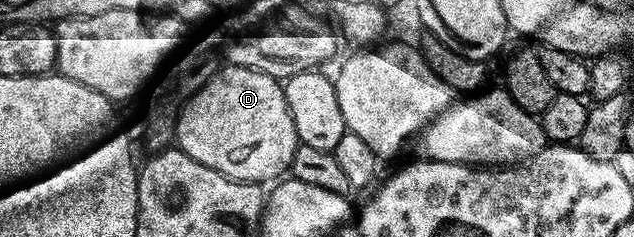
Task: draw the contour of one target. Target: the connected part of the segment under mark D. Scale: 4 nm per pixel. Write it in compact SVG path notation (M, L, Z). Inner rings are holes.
M226 65L226 68L219 70L213 79L210 79L201 91L190 99L177 120L177 146L188 157L200 161L200 165L208 165L208 169L216 169L221 175L226 175L230 179L236 179L239 183L261 183L269 184L269 179L278 181L283 178L294 166L294 154L300 146L298 141L297 127L293 121L293 113L289 109L289 103L286 100L286 88L279 80L274 79L268 73L257 71L251 67L239 67L237 65Z

